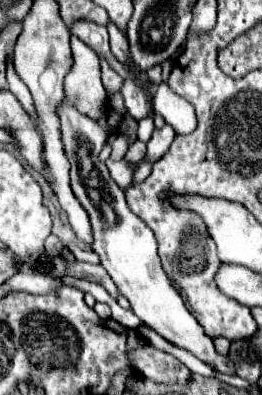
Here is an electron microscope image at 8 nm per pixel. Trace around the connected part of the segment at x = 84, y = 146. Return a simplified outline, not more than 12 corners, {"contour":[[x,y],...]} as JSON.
{"contour":[[59,108],[71,188],[101,266],[157,334],[235,376],[161,268],[99,152],[107,132]]}

